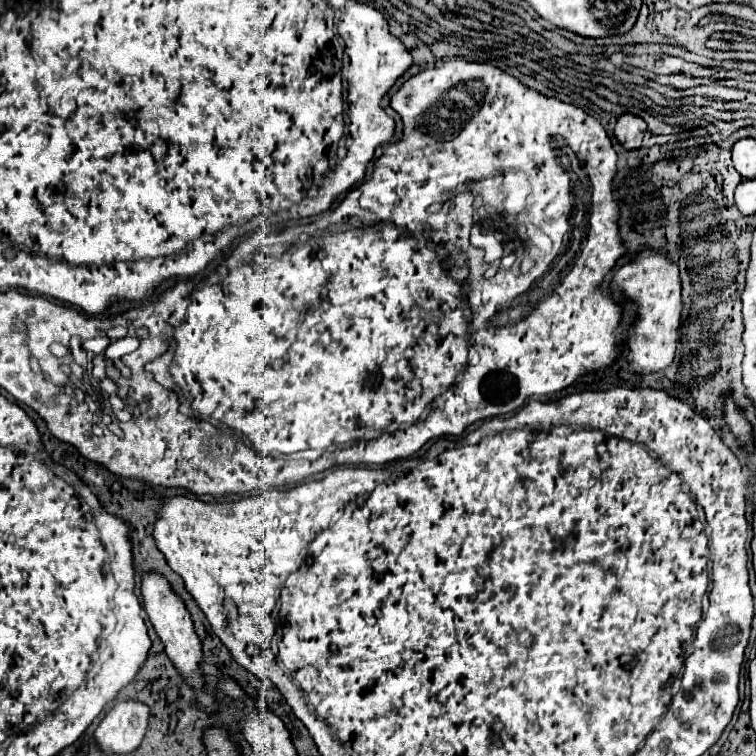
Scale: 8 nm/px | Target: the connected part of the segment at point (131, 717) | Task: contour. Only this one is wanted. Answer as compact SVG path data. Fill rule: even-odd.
M135 699L117 701L103 717L95 739L105 751L129 753L139 747L149 723L149 707Z

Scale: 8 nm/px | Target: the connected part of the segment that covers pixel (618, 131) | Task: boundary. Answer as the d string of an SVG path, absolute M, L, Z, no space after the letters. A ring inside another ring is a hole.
M623 113L615 125L615 137L625 149L641 147L641 139L645 131L647 131L647 123L633 113Z

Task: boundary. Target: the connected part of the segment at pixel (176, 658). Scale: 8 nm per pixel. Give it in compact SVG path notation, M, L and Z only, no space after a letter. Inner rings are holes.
M145 571L141 575L141 595L145 603L145 611L149 615L149 621L153 623L159 639L165 645L167 655L175 663L175 667L187 677L187 681L193 687L201 687L201 675L199 675L199 663L201 663L201 641L193 631L193 621L189 611L185 609L185 603L181 601L179 595L171 589L171 583L157 571Z

